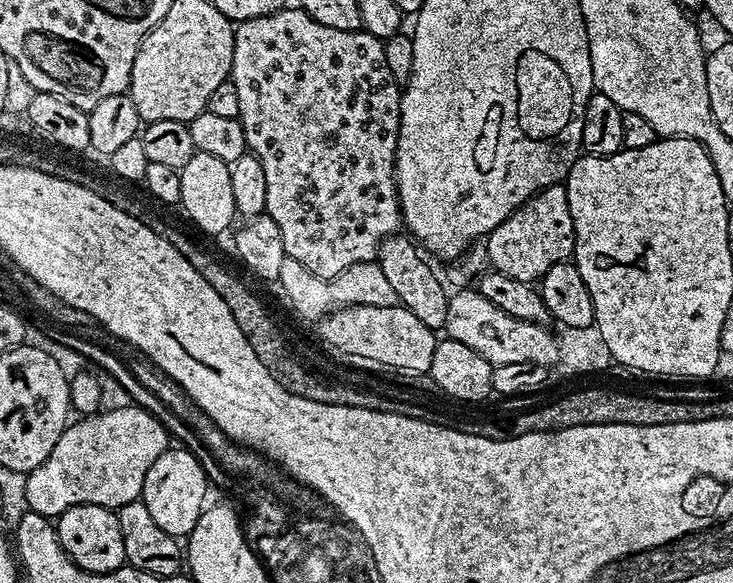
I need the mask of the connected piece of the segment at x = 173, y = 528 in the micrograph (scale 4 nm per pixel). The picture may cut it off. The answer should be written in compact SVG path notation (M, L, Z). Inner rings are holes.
M169 447L167 452L146 470L146 482L144 483L143 502L146 510L166 534L177 538L186 538L194 530L198 518L204 513L208 496L210 481L204 470L201 457L187 452L184 448Z

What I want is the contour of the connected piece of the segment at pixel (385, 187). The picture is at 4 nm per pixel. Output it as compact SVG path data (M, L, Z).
M285 6L278 12L271 12L268 16L259 16L258 18L250 18L249 20L239 21L234 28L234 58L232 59L232 75L230 77L234 90L238 90L238 110L240 125L246 134L246 142L248 143L247 151L258 158L258 162L262 162L263 173L266 174L266 202L264 211L266 215L274 222L278 222L278 231L282 233L282 246L284 247L284 255L289 260L298 262L310 274L314 274L323 280L335 280L337 276L341 276L344 271L355 264L367 264L375 261L376 251L380 248L380 240L384 240L387 236L395 234L399 228L402 228L402 217L400 215L400 205L396 194L396 147L398 146L398 130L400 129L400 94L401 85L397 84L394 74L390 74L390 66L386 66L386 54L384 53L384 41L379 40L376 36L371 36L366 31L351 32L350 30L334 30L334 26L322 26L322 22L318 22L314 18L310 18L310 14L306 14L304 9L299 6Z

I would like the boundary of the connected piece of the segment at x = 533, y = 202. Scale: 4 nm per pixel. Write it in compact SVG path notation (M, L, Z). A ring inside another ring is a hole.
M555 184L544 188L532 196L506 222L502 222L493 232L489 232L486 241L489 248L489 262L495 271L506 274L510 278L518 278L518 282L535 285L550 270L550 266L565 263L576 251L576 235L574 234L574 218L570 218L570 198L564 184Z

